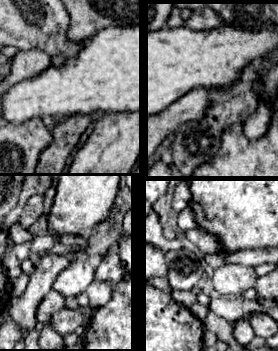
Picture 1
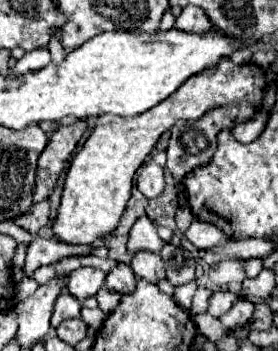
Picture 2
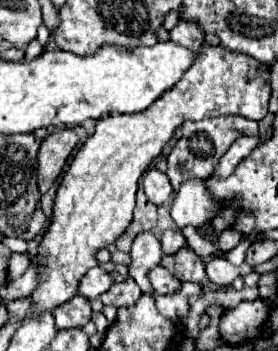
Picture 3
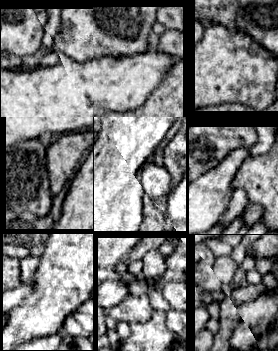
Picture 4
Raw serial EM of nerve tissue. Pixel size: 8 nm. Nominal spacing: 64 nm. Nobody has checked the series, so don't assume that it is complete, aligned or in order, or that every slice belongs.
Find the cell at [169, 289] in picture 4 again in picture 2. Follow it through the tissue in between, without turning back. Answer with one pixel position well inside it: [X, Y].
[147, 265]

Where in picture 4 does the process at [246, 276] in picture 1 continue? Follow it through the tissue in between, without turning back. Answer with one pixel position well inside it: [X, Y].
[223, 269]

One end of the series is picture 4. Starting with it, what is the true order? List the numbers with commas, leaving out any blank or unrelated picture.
4, 3, 2, 1

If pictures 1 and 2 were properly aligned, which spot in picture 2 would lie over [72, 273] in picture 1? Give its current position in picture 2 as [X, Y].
[81, 275]

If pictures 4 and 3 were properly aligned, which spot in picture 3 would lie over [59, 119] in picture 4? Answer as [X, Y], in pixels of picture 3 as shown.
[49, 117]

